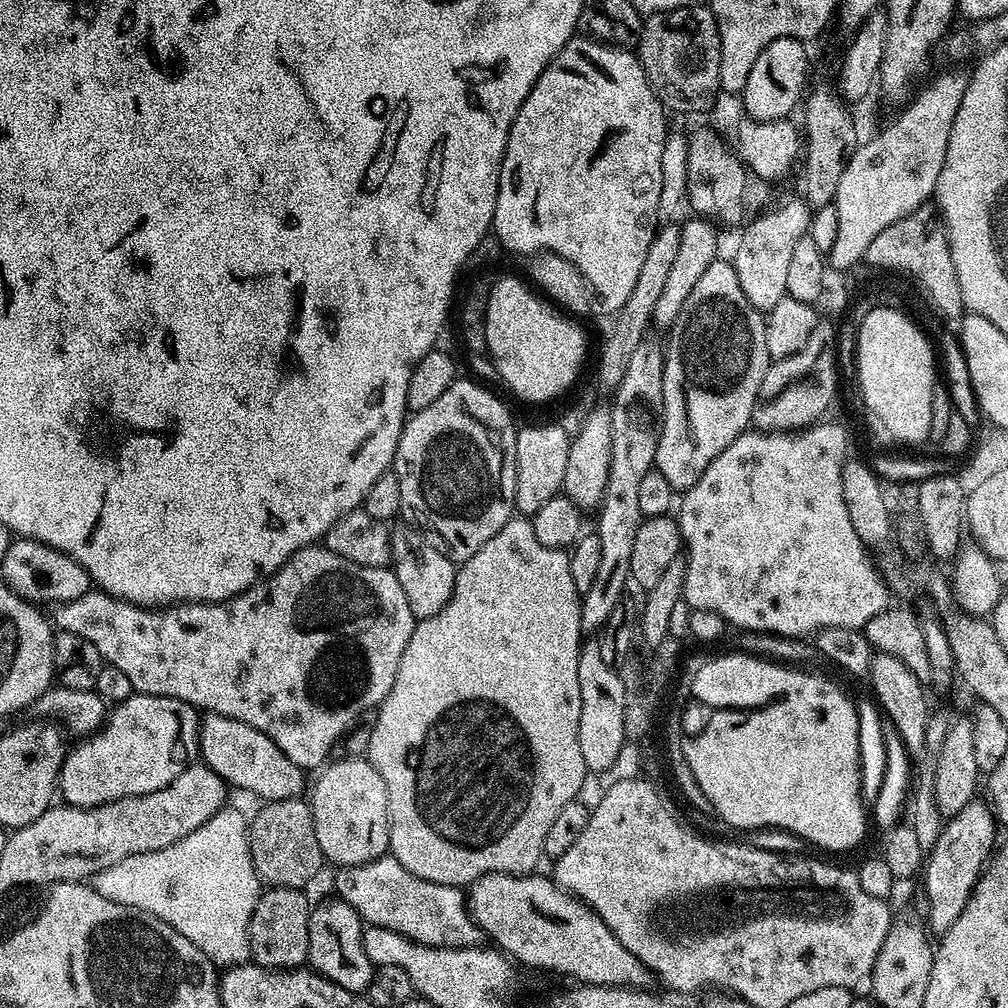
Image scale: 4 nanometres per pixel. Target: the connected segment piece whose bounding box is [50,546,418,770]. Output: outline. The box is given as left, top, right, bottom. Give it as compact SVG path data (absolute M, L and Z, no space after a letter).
M323 546L298 550L276 571L276 575L268 577L267 580L261 580L250 590L224 600L221 604L174 604L149 610L140 607L139 604L131 604L114 598L105 592L89 590L86 594L82 594L82 598L74 598L74 602L55 605L51 609L50 620L59 631L78 634L78 638L86 638L86 642L91 642L98 650L98 654L102 654L105 664L118 666L118 670L122 670L122 674L130 678L132 687L137 693L146 696L169 696L186 702L197 710L203 710L205 713L213 712L222 714L226 718L238 718L238 722L246 722L246 726L254 726L262 730L272 739L274 746L278 746L278 750L282 750L282 754L290 758L290 762L294 762L299 768L305 770L316 767L319 769L333 755L331 754L332 747L335 744L337 747L345 733L359 721L356 719L363 712L370 711L371 713L384 701L386 694L394 686L394 678L398 674L402 654L410 642L410 634L416 629L418 623L416 615L410 610L410 602L406 602L406 594L402 594L402 586L391 567L358 566Z

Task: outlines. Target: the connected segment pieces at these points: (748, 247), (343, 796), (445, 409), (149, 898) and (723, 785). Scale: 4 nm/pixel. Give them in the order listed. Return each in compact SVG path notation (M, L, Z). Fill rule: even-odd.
M803 198L784 200L777 208L762 213L757 220L749 219L743 229L745 232L736 244L736 257L731 257L730 263L736 268L746 298L750 298L752 305L765 314L788 295L786 273L794 242L808 234L812 213L813 209L808 207Z
M367 758L343 759L333 759L319 773L321 776L317 778L316 785L313 788L311 785L310 788L314 834L318 834L318 846L322 850L325 861L329 865L336 864L337 869L357 868L368 862L374 862L389 851L386 782L382 782L382 774L378 774L378 770L374 770L374 766Z
M457 378L448 387L446 394L442 394L442 398L437 398L431 406L426 406L426 410L412 412L404 421L402 438L398 442L398 450L396 451L396 459L394 461L394 471L398 478L398 487L402 490L400 516L407 523L411 524L412 527L419 528L425 536L443 545L442 551L446 554L446 558L450 558L453 562L463 562L474 554L478 554L478 550L482 550L482 546L486 546L486 542L490 542L490 538L494 538L494 534L498 534L498 530L502 530L502 526L506 526L506 522L513 519L512 491L516 485L517 431L518 424L512 421L512 416L508 413L507 406L490 389L483 388L482 385L475 384L472 380L464 380L464 378Z
M226 806L210 822L198 826L194 834L186 834L162 850L114 862L114 866L91 877L92 887L110 902L137 908L174 926L217 966L249 963L248 927L262 885L250 858L249 817L232 807Z
M800 676L796 683L795 692L786 698L786 703L770 704L764 708L752 711L738 709L719 709L707 717L705 728L696 736L685 739L685 758L694 772L694 778L703 794L713 803L713 810L717 817L721 816L732 828L785 828L820 848L829 848L832 852L844 852L852 848L864 836L864 809L866 803L860 796L860 758L859 758L859 724L856 705L853 697L848 697L838 685L824 676Z

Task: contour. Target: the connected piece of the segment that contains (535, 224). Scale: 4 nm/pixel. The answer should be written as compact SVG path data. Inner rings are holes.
M573 38L566 46L562 46L562 50L558 50L546 70L542 70L538 82L534 82L526 102L522 102L508 131L506 150L500 163L500 185L492 219L494 235L509 253L556 252L569 259L587 278L597 313L600 311L614 314L620 309L622 302L630 298L634 282L638 282L638 273L642 270L646 250L650 250L650 242L656 237L662 198L662 146L670 131L670 125L664 121L664 116L666 117L666 109L648 84L639 55L635 51L601 44L591 38Z

